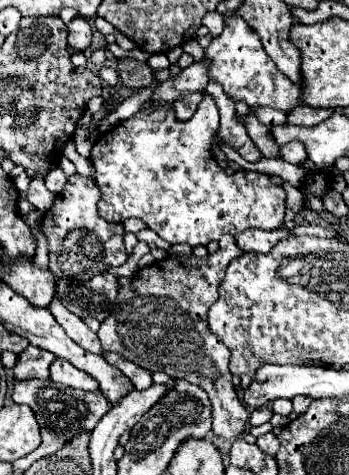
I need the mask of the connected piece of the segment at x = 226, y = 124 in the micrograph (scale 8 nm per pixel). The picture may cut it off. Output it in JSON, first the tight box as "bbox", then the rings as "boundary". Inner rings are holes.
{"bbox":[205,82,261,162],"boundary":[[[209,82],[205,92],[209,92],[209,96],[213,96],[217,108],[219,108],[219,116],[221,116],[221,128],[217,132],[219,140],[231,144],[247,162],[257,162],[261,158],[261,152],[257,152],[257,146],[245,132],[245,126],[235,118],[235,102],[225,96],[221,84]]]}

